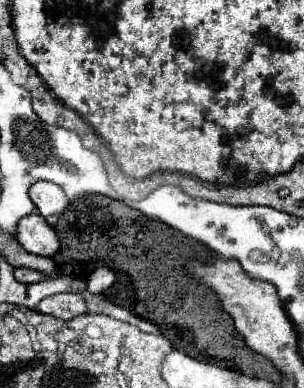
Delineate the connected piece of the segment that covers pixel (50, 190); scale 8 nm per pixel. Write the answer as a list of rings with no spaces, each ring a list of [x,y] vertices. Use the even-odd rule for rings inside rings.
[[[36,182],[30,188],[30,198],[44,218],[60,216],[68,206],[68,200],[62,188],[52,182]]]

